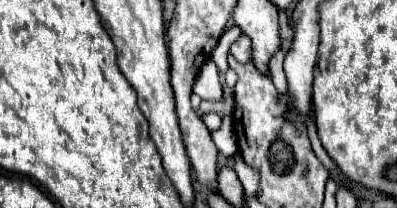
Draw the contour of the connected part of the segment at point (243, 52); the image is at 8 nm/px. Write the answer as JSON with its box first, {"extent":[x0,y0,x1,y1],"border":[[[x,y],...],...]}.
{"extent":[229,35,251,61],"border":[[[241,35],[229,49],[229,53],[237,59],[237,61],[249,61],[251,59],[251,39],[247,35]]]}

